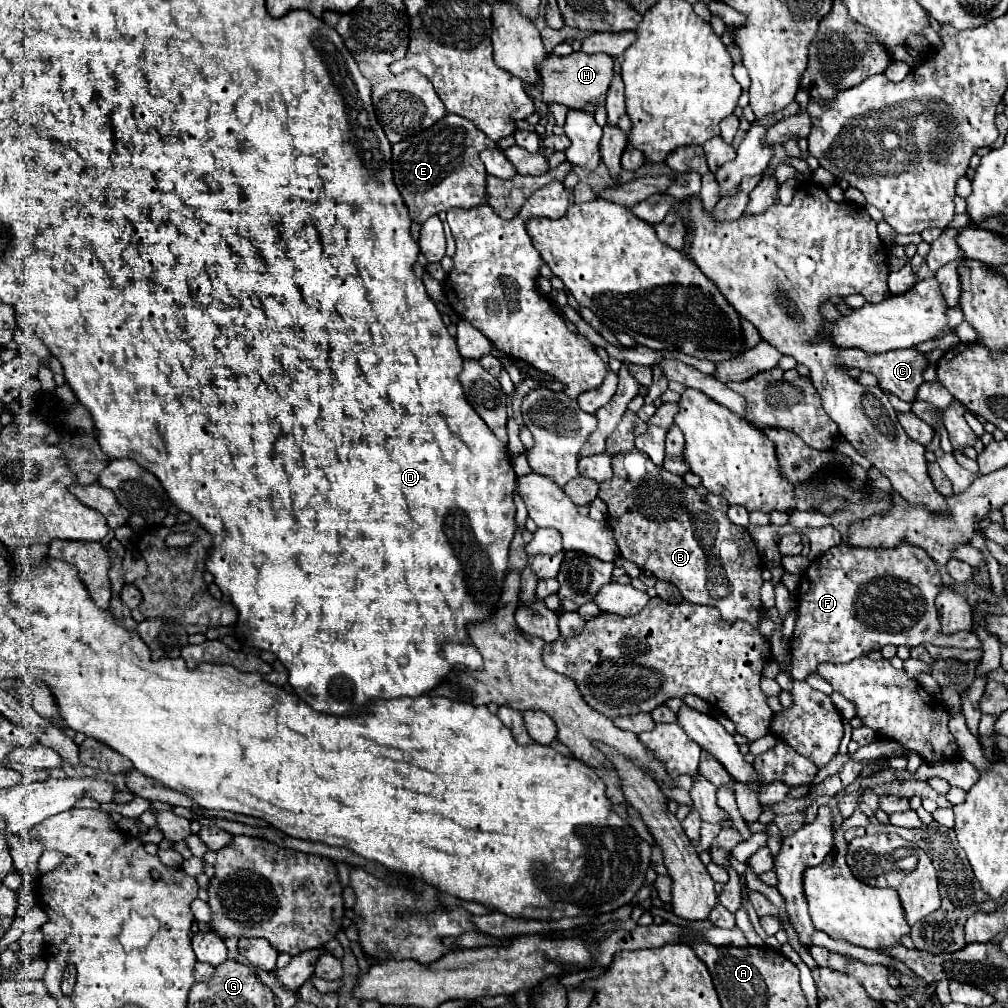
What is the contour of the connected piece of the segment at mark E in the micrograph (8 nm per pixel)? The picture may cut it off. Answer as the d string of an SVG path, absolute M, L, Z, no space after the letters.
M447 113L443 119L439 119L433 127L427 131L421 131L405 141L399 141L393 145L393 181L403 197L403 203L409 209L409 217L415 223L425 223L431 215L437 215L441 211L449 211L453 207L471 209L485 201L485 179L487 171L483 161L479 159L479 153L483 149L497 149L495 141L487 139L477 127L473 127L471 121Z

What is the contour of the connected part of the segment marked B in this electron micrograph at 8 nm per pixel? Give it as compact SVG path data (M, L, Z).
M639 449L615 455L611 467L613 479L603 481L599 485L597 497L609 509L607 521L617 539L621 557L633 561L637 567L641 567L641 571L649 571L657 579L673 583L689 603L713 605L721 611L725 621L733 623L735 619L745 619L757 629L761 617L761 601L759 601L759 589L763 585L761 571L765 563L749 531L729 521L727 499L723 499L723 495L707 491L703 485L689 487L683 481L683 477L673 475L663 467L655 465Z

